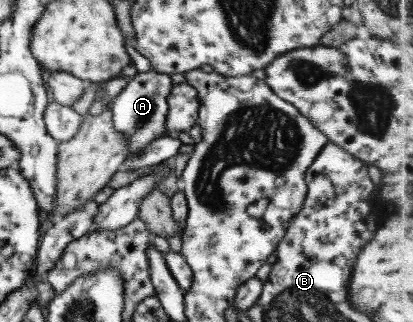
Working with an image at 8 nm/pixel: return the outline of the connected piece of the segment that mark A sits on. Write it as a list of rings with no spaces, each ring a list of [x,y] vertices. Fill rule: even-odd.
[[[149,70],[144,73],[133,71],[128,73],[128,82],[121,91],[110,100],[111,122],[115,132],[123,134],[127,140],[127,157],[139,154],[139,150],[149,144],[151,140],[159,138],[165,130],[165,116],[167,114],[166,98],[172,85],[167,74],[159,74]]]

